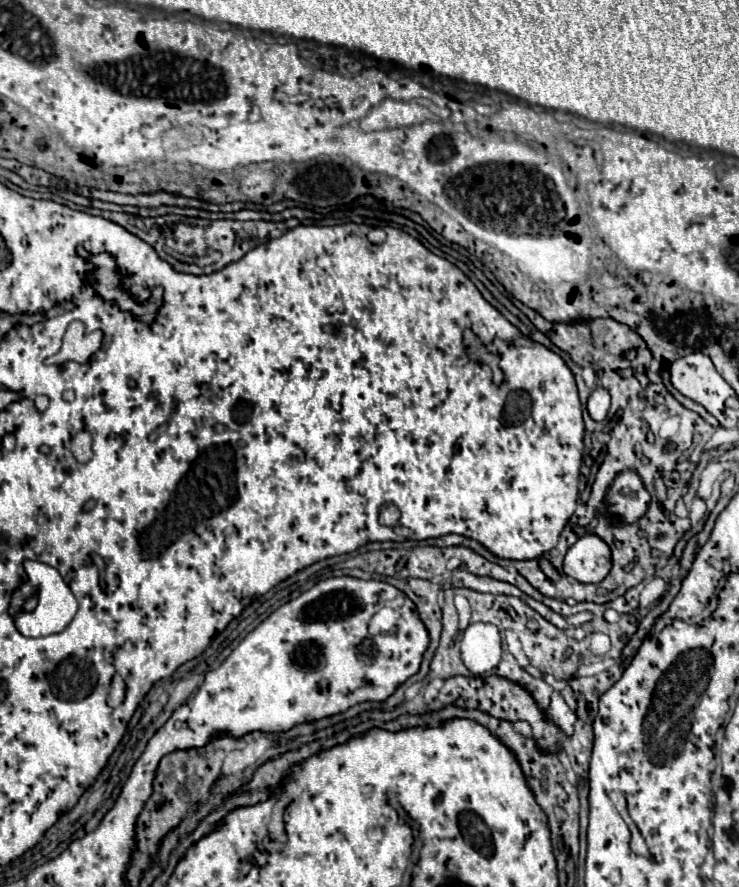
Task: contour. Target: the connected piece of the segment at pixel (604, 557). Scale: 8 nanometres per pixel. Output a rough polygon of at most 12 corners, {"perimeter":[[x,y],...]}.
{"perimeter":[[582,536],[564,558],[564,572],[582,584],[604,580],[610,548]]}

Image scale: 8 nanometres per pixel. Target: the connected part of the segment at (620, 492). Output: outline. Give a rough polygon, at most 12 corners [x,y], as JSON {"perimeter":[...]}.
{"perimeter":[[632,470],[616,474],[604,498],[608,516],[634,524],[650,494]]}

